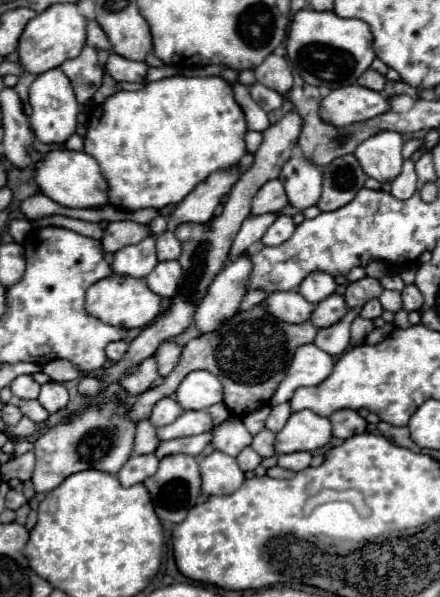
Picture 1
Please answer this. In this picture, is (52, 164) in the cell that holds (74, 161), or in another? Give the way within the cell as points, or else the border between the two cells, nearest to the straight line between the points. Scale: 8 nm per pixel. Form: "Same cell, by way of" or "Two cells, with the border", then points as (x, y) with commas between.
Same cell, by way of (62, 176)

